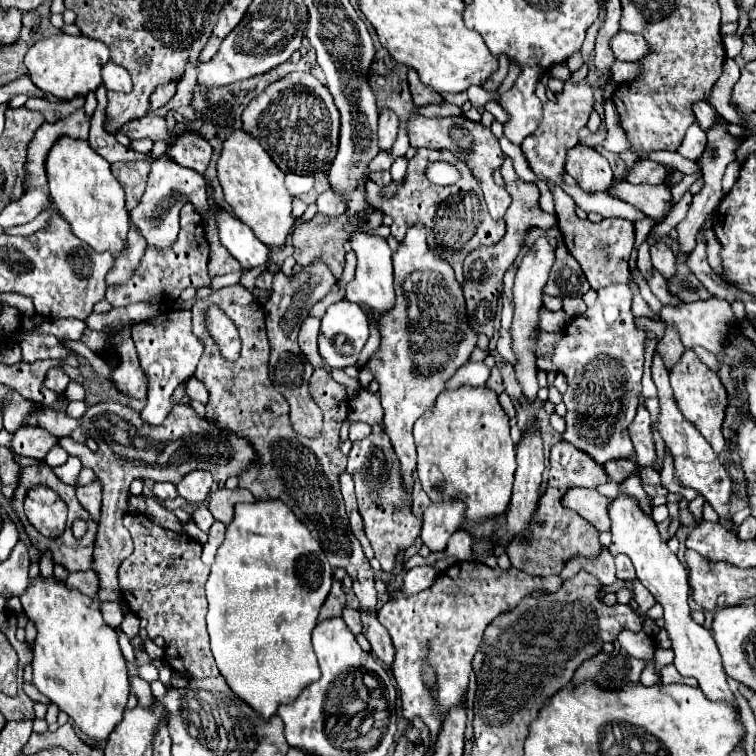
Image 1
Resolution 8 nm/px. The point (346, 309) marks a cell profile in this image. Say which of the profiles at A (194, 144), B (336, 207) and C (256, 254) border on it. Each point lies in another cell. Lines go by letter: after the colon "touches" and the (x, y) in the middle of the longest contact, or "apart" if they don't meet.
A: apart
B: apart
C: apart

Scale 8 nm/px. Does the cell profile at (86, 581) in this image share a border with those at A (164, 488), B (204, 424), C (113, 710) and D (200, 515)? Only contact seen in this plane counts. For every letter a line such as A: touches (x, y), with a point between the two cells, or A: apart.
A: apart
B: touches (98, 580)
C: touches (79, 591)
D: apart

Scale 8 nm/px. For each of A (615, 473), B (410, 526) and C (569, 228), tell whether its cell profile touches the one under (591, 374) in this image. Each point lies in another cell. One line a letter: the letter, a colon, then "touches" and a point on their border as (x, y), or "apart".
A: touches (619, 459)
B: apart
C: touches (612, 283)

